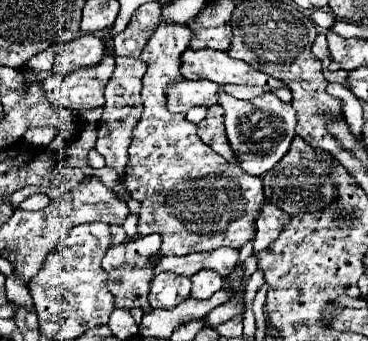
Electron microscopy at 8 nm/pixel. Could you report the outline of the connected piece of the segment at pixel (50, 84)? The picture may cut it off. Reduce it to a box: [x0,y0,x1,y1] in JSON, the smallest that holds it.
[43,53,115,111]

